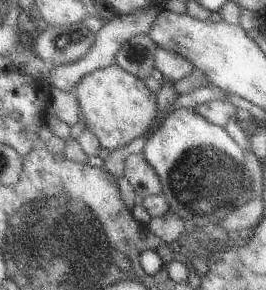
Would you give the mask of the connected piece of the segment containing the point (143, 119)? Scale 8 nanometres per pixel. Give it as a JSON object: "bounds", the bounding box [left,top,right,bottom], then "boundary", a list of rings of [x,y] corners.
{"bounds":[75,62,157,153],"boundary":[[[116,62],[86,74],[75,87],[81,119],[99,139],[104,153],[120,149],[146,134],[157,119],[157,95],[141,79],[124,71]]]}

